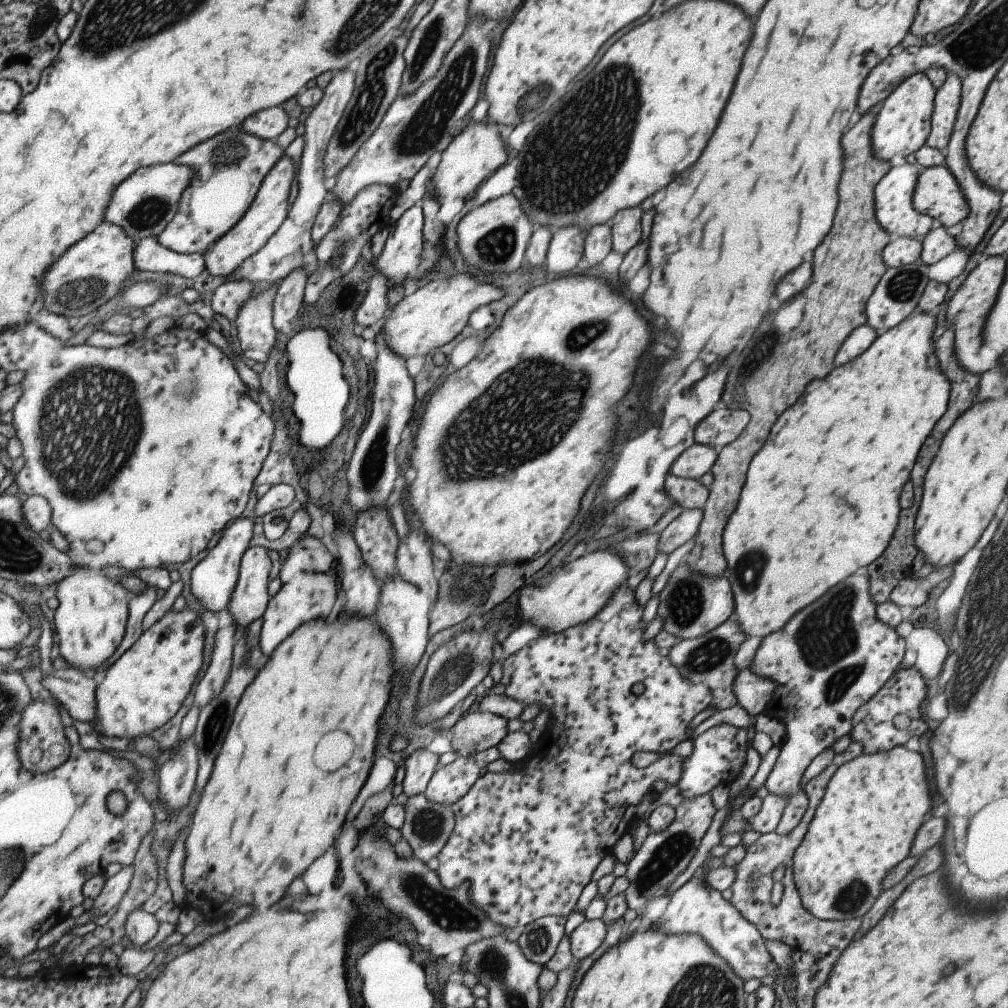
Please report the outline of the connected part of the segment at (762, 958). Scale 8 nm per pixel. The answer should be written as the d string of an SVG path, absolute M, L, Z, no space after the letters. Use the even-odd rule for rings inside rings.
M698 867L691 879L673 892L665 910L654 922L651 922L649 928L665 936L677 936L677 934L699 936L705 942L705 946L709 946L731 968L731 972L735 972L735 976L743 982L777 974L778 967L772 962L765 948L766 941L737 912L731 901L723 900L720 892L713 890L705 882L705 872L705 868Z

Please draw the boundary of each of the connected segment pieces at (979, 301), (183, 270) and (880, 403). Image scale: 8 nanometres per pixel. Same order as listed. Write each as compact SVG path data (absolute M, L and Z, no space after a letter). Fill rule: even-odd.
M1003 256L987 257L965 276L965 280L959 284L959 288L955 289L947 299L943 318L945 318L947 326L953 328L953 354L955 354L957 364L961 366L961 370L981 374L989 368L997 368L995 362L991 362L991 360L985 362L979 356L979 350L981 350L981 328L987 318L987 312L991 310L991 306L997 298L999 286L1003 282L1003 274L1005 274L1005 258Z
M153 237L133 242L131 260L135 271L161 272L186 279L193 279L205 270L201 255L179 254L167 250Z
M913 313L894 328L877 336L871 346L851 362L834 367L827 376L811 380L799 399L795 400L792 406L789 406L776 418L763 448L755 452L751 458L737 505L721 534L722 554L727 566L725 577L731 584L733 596L732 617L746 638L755 638L755 636L763 638L767 634L779 632L797 610L801 610L809 602L817 600L823 592L827 592L833 584L841 582L849 574L853 574L857 568L863 568L863 566L866 568L871 562L877 560L881 556L881 552L887 548L891 534L897 526L897 518L899 518L901 510L899 492L901 492L903 484L910 480L909 472L911 472L913 462L917 458L917 452L919 452L923 440L927 438L927 434L931 432L933 424L941 418L941 414L945 413L945 404L949 398L947 396L949 382L941 374L933 352L932 344L934 341L931 340L933 330L935 330L935 317L932 314Z

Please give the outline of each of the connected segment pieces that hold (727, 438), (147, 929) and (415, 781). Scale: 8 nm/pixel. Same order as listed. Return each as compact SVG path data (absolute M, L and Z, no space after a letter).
M715 409L695 426L692 441L719 450L739 437L749 418L744 409Z
M142 909L133 910L127 914L123 926L122 935L125 943L131 944L135 950L149 942L158 929L154 916Z
M426 749L411 752L411 755L405 760L405 776L401 782L402 792L405 796L411 797L424 793L437 768L437 758L437 754Z

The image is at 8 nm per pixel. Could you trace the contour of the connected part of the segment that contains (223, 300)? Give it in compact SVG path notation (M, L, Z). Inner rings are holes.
M227 280L215 288L211 298L211 310L213 314L220 315L232 321L237 316L241 304L252 294L252 286L249 280Z

